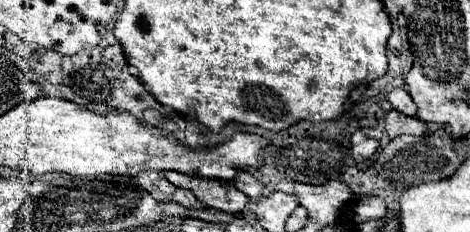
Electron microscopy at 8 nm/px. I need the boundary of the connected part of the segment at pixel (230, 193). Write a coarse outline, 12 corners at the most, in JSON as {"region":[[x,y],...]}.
{"region":[[166,171],[170,183],[192,191],[206,207],[242,215],[250,199],[230,181]]}

